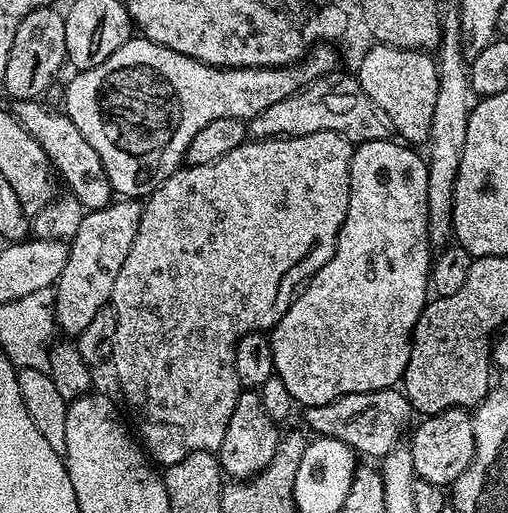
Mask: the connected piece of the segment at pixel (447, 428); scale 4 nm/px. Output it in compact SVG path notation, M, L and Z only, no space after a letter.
M453 407L439 415L428 415L421 420L418 428L413 428L408 439L408 446L412 453L412 465L416 469L418 478L432 481L432 485L449 488L472 465L474 450L476 449L476 433L474 432L474 417L469 410Z

